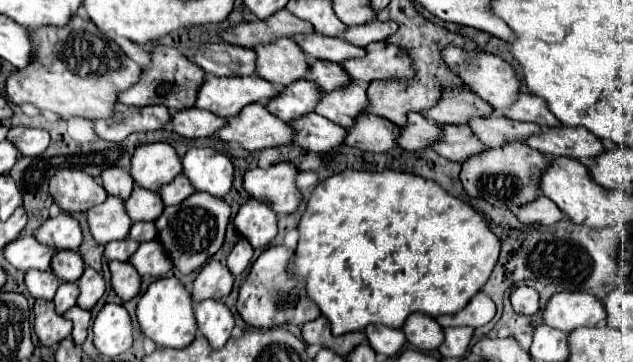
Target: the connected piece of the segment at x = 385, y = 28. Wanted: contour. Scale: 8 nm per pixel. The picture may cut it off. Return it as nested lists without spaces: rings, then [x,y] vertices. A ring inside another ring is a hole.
[[[373,20],[373,22],[363,24],[363,26],[349,26],[341,38],[351,42],[351,44],[355,44],[355,46],[363,46],[365,48],[371,42],[385,40],[385,38],[393,36],[397,30],[399,30],[399,26],[395,22],[391,22],[391,20],[387,20],[387,22]]]

